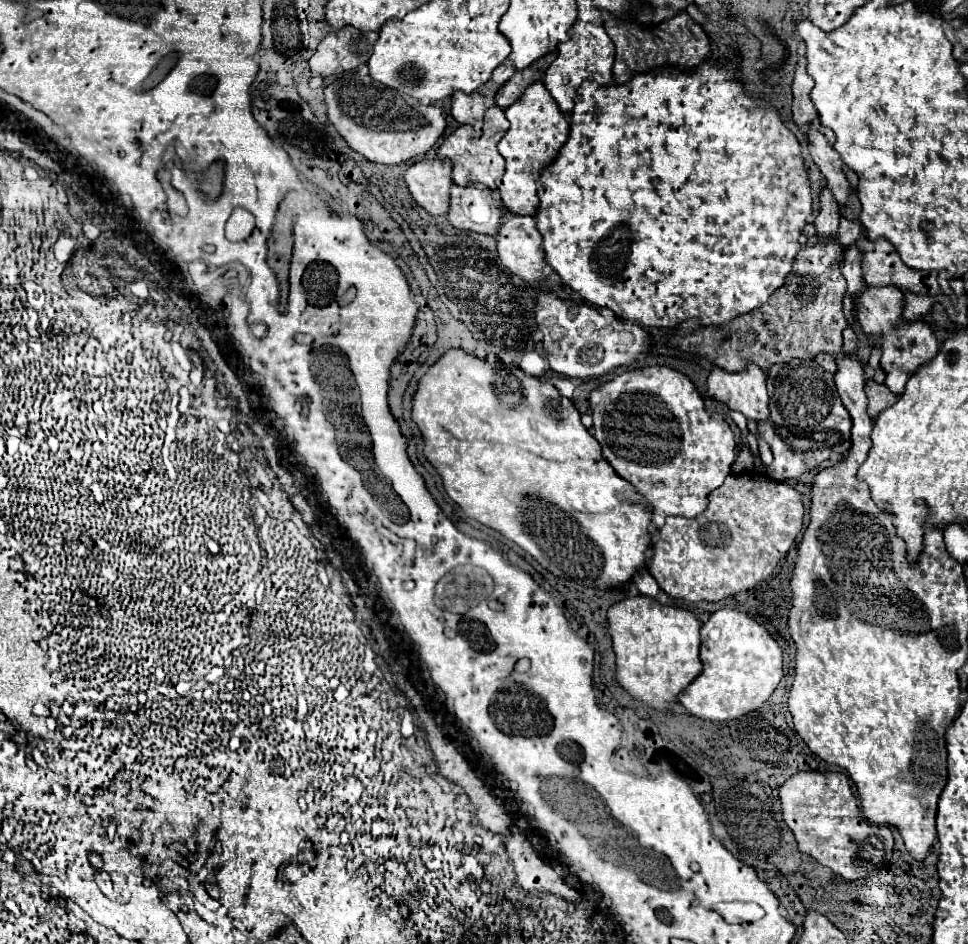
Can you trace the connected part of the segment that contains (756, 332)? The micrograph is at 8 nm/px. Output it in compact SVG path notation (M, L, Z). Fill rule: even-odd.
M826 188L820 196L820 216L816 218L818 244L801 248L796 255L796 264L786 282L768 298L768 302L748 314L730 320L724 326L702 326L698 318L682 322L670 344L710 358L712 364L724 370L742 370L744 362L758 364L764 372L776 362L790 362L790 358L814 358L820 352L842 352L842 330L848 326L842 316L842 300L846 292L846 280L838 258L842 258L842 244L836 238L838 232L838 204Z

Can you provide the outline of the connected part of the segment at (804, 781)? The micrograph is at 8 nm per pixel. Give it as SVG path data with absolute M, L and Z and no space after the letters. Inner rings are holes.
M796 772L790 776L780 788L784 822L794 830L794 838L798 850L802 854L812 856L818 864L830 868L834 874L840 874L844 880L856 880L860 872L868 870L868 860L874 862L890 862L892 846L880 844L892 836L888 826L870 824L858 808L858 800L852 794L852 786L848 784L846 774L838 772ZM882 846L882 848L880 848Z

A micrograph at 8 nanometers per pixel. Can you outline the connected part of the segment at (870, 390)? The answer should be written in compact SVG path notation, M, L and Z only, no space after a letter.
M866 380L866 396L868 396L870 418L876 418L878 412L882 412L884 408L890 408L898 400L898 394L892 394L886 386L876 384L874 380Z

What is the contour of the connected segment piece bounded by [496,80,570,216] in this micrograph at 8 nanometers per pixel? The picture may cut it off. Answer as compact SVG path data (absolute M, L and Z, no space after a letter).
M540 80L530 84L522 92L522 96L514 104L510 104L510 108L504 110L504 114L510 122L510 130L498 142L498 152L506 160L506 172L496 184L502 194L504 206L510 212L532 216L538 208L538 194L536 194L538 174L542 172L544 166L548 166L556 158L560 146L566 142L570 122L568 116L558 110L554 98L548 94L548 90Z

